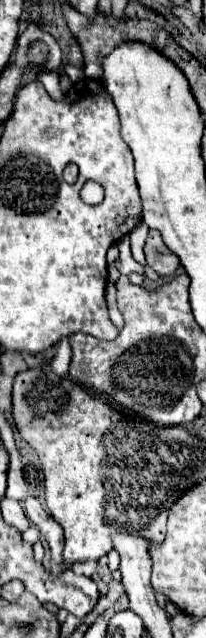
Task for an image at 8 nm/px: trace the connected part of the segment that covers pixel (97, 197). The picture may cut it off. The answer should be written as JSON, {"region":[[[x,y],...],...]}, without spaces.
{"region":[[[95,181],[85,183],[85,187],[81,189],[81,199],[85,203],[91,203],[91,205],[101,203],[103,201],[103,187],[99,183],[95,183]]]}

